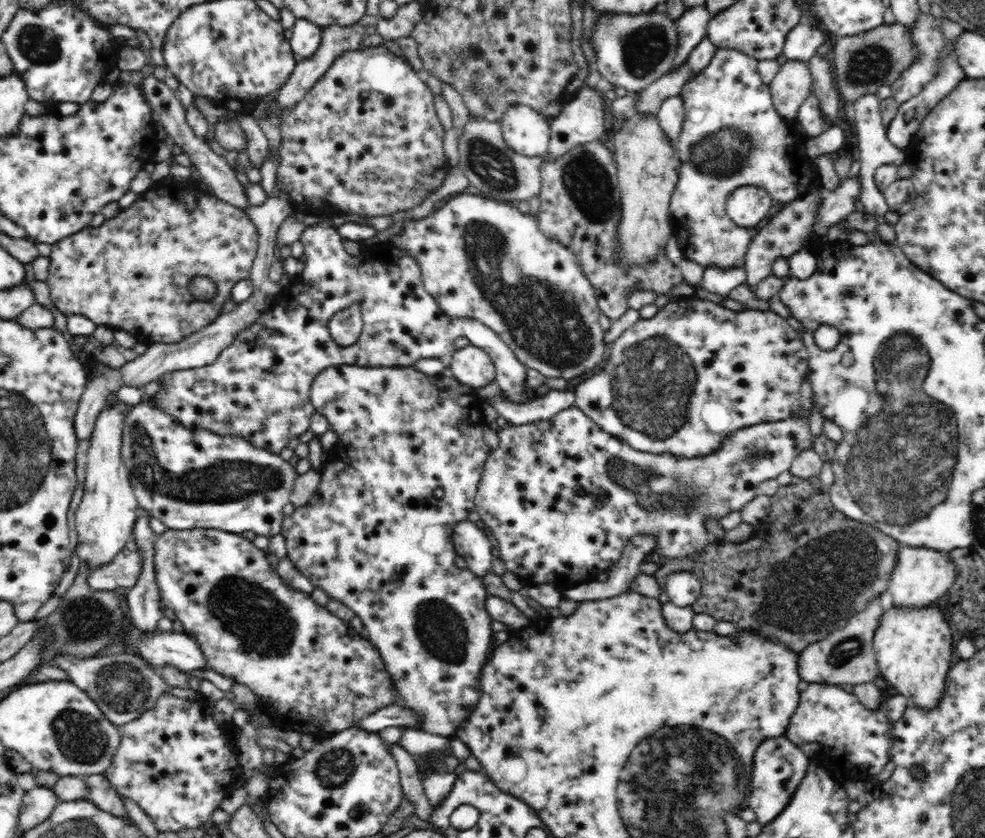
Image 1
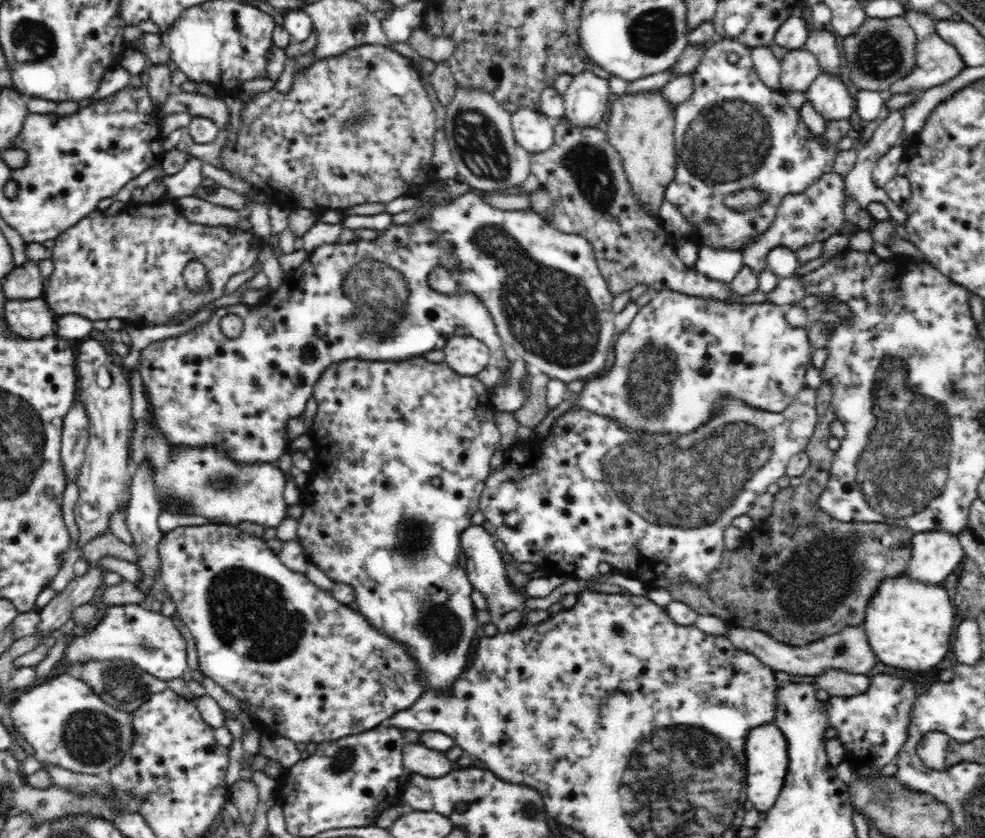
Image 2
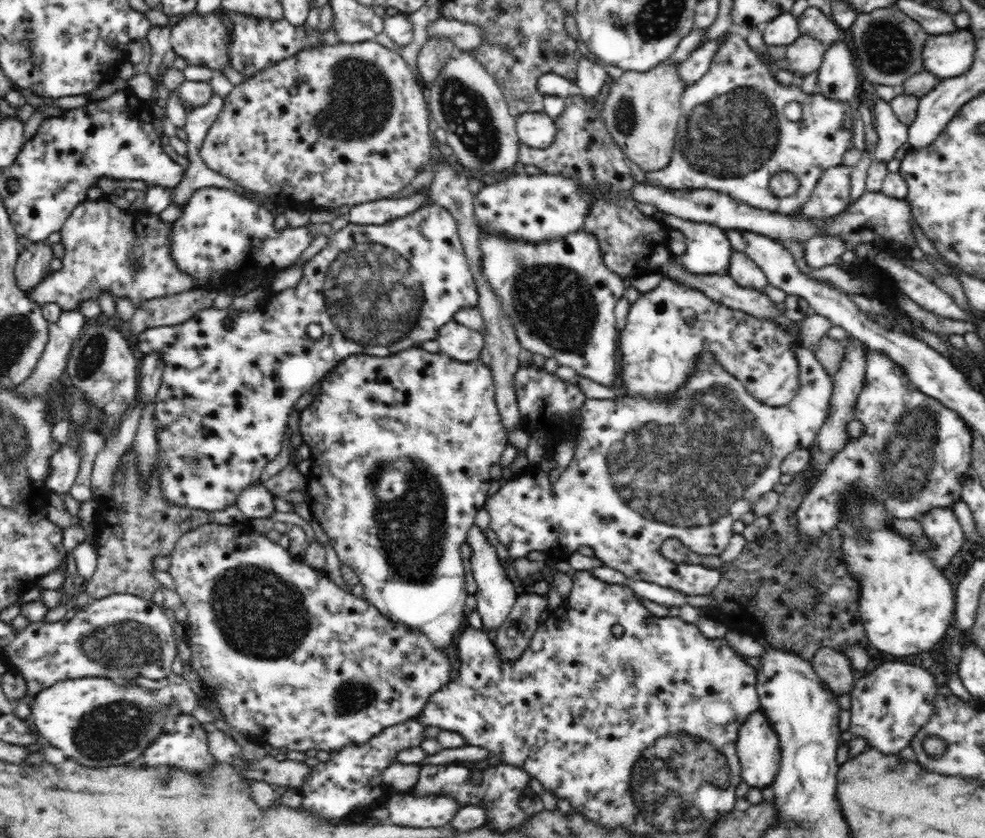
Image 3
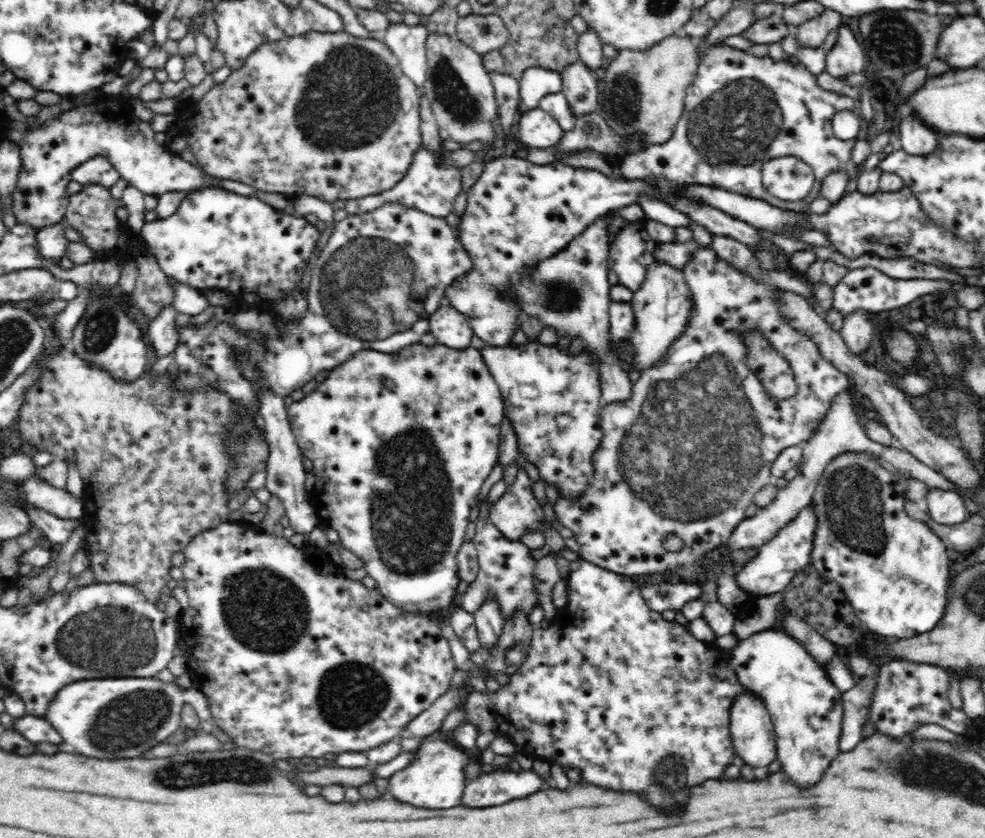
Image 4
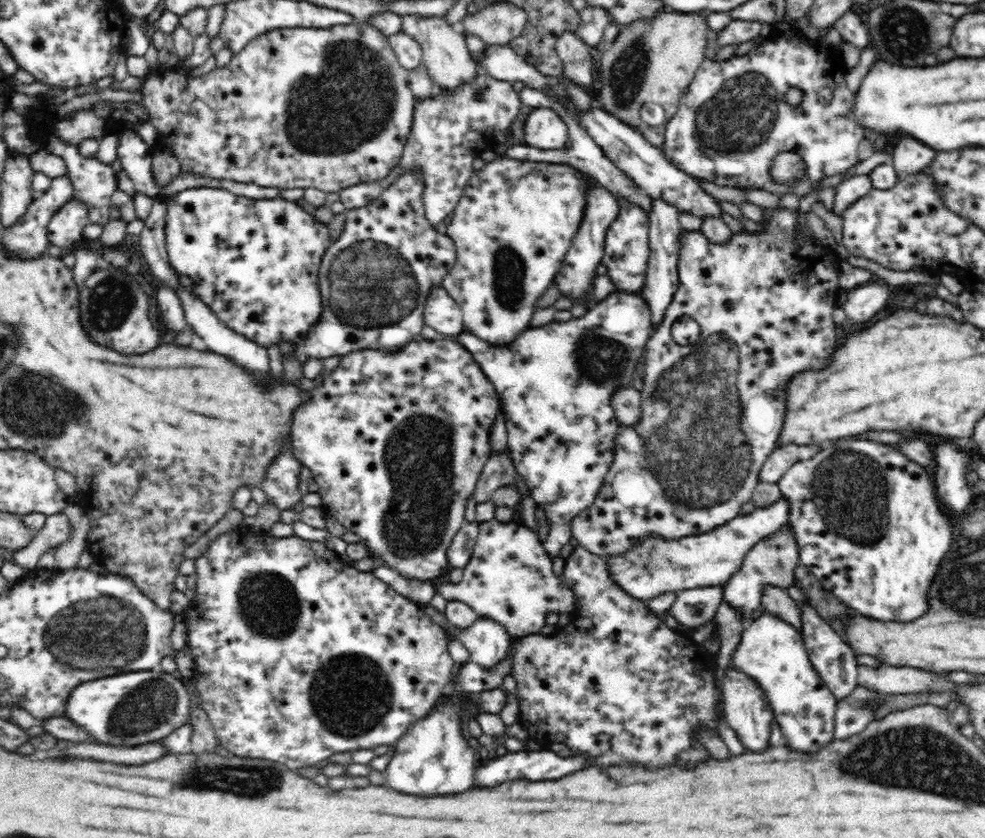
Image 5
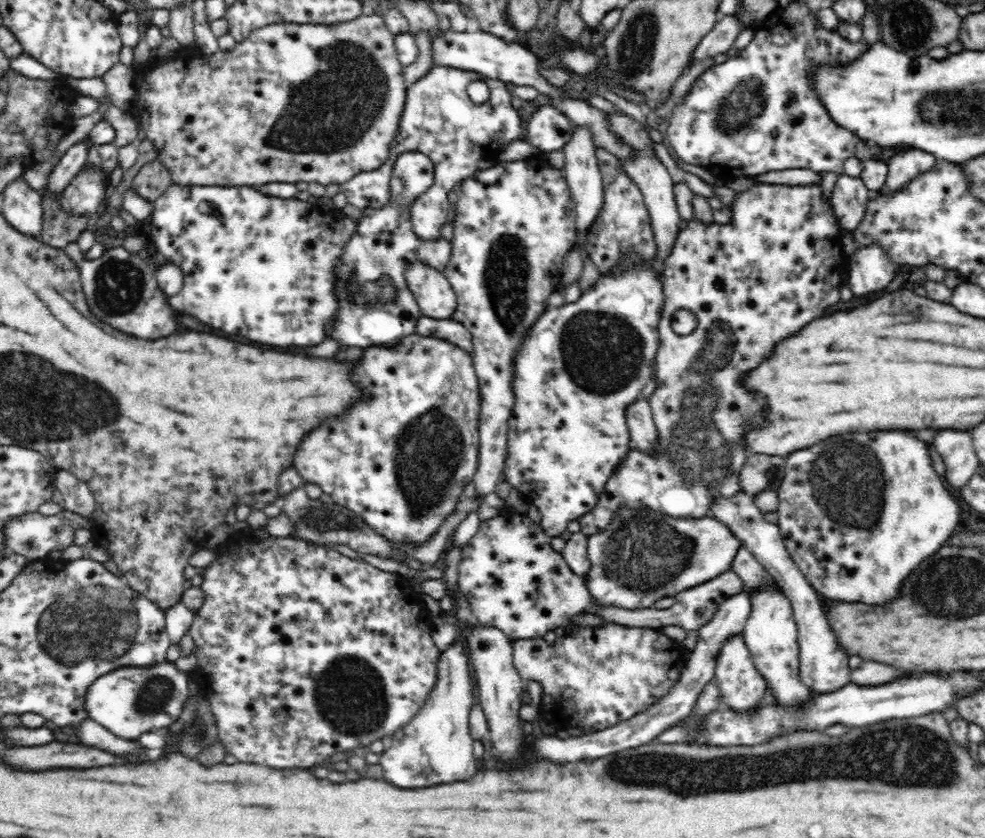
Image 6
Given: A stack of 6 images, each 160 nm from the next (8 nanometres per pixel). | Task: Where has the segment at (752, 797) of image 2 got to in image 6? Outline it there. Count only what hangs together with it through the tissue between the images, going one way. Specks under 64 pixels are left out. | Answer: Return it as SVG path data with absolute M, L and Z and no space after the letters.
M743 633L736 634L732 638L726 640L718 658L716 658L716 666L714 666L714 681L720 689L722 695L722 705L744 714L744 712L752 712L760 706L762 702L767 684L760 671L754 666L752 657L748 647L745 645Z

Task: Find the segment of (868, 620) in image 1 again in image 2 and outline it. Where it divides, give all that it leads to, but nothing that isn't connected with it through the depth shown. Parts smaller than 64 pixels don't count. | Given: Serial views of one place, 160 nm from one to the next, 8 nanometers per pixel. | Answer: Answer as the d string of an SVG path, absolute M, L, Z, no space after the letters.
M729 625L726 635L736 648L754 654L762 663L773 668L774 671L787 672L798 676L816 677L824 674L830 668L866 675L876 664L877 657L869 645L866 631L862 625L848 626L840 633L822 637L805 647L791 647L775 641L762 631L742 629L734 625Z

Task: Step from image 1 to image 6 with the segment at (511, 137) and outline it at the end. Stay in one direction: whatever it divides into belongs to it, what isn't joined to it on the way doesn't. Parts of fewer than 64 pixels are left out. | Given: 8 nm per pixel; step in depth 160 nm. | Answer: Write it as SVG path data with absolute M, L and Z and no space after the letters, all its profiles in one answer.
M552 106L538 107L527 124L528 141L542 152L563 150L573 138L574 124Z

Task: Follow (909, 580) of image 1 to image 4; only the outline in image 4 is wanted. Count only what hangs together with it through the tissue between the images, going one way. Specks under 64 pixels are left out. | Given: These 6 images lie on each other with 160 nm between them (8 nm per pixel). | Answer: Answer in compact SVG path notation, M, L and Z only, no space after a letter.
M931 488L927 494L928 514L938 524L952 526L968 520L969 511L962 502L961 495L951 490Z

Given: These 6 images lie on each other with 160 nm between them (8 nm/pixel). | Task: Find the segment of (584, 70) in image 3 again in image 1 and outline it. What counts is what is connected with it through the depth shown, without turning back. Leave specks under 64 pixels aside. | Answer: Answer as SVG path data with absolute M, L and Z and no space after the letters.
M586 84L574 95L574 98L562 108L560 115L549 121L552 136L548 152L543 156L547 160L556 160L570 153L575 147L600 139L609 126L607 118L609 103L604 100L601 93Z

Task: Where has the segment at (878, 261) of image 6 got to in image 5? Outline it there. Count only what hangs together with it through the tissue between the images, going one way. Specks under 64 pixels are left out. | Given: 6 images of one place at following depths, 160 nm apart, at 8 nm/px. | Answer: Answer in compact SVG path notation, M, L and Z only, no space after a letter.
M876 275L870 280L870 282L866 282L866 284L862 284L862 286L858 286L858 288L854 288L854 290L847 292L847 300L842 306L848 322L855 327L865 326L869 322L872 323L872 317L876 312L882 310L882 308L888 304L890 293L890 286L888 283Z

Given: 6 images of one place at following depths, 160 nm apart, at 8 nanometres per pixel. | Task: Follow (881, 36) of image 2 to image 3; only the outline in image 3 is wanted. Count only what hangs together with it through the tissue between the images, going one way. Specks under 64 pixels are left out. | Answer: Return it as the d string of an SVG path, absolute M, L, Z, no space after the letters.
M898 7L878 8L870 14L858 13L851 31L859 74L872 85L902 85L912 75L924 70L922 51L930 33Z

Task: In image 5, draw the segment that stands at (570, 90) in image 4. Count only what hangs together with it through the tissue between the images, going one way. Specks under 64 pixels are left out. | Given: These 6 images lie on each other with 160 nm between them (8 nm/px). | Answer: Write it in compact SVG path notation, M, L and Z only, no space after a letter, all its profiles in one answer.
M565 32L558 38L555 51L562 61L561 78L584 90L590 89L593 78L592 48L576 33Z

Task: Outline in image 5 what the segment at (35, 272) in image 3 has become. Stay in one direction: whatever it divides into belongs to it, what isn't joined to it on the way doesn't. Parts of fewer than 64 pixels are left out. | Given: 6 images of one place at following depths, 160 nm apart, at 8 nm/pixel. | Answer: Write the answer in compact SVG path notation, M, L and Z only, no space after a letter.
M73 197L52 216L47 226L49 244L67 250L74 249L76 243L82 239L84 226L90 224L86 205Z

